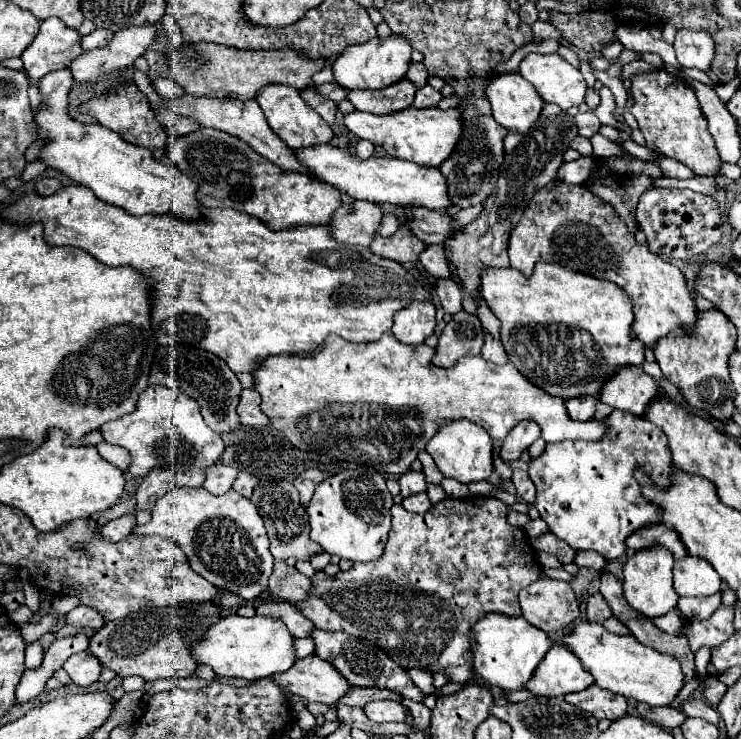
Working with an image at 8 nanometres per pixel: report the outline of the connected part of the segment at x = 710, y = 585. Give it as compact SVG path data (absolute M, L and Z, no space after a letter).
M686 555L674 563L674 589L682 597L714 595L720 591L720 585L720 575L706 559Z

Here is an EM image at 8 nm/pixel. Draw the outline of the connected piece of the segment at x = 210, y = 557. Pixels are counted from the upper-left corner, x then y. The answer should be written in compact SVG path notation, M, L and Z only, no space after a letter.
M172 487L152 507L152 519L146 525L136 525L138 535L164 535L182 547L190 567L204 579L228 589L242 599L254 599L268 585L274 557L268 551L268 537L262 517L250 499L236 491L220 497L206 489Z

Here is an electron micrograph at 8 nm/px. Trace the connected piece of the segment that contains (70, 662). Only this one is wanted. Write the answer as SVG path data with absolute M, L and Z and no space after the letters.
M84 651L84 653L68 657L66 663L62 665L62 669L70 675L70 679L76 685L92 685L98 681L102 665L96 663L96 657L92 657L92 653Z

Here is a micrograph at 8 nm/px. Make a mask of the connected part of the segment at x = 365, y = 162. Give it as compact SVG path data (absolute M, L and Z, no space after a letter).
M314 145L312 149L296 151L300 161L316 173L316 177L342 193L348 193L352 199L366 199L374 203L392 203L392 205L420 205L426 209L450 209L452 201L448 195L446 177L438 167L422 167L414 161L402 161L394 157L370 157L358 159L356 155L342 151L332 145Z

